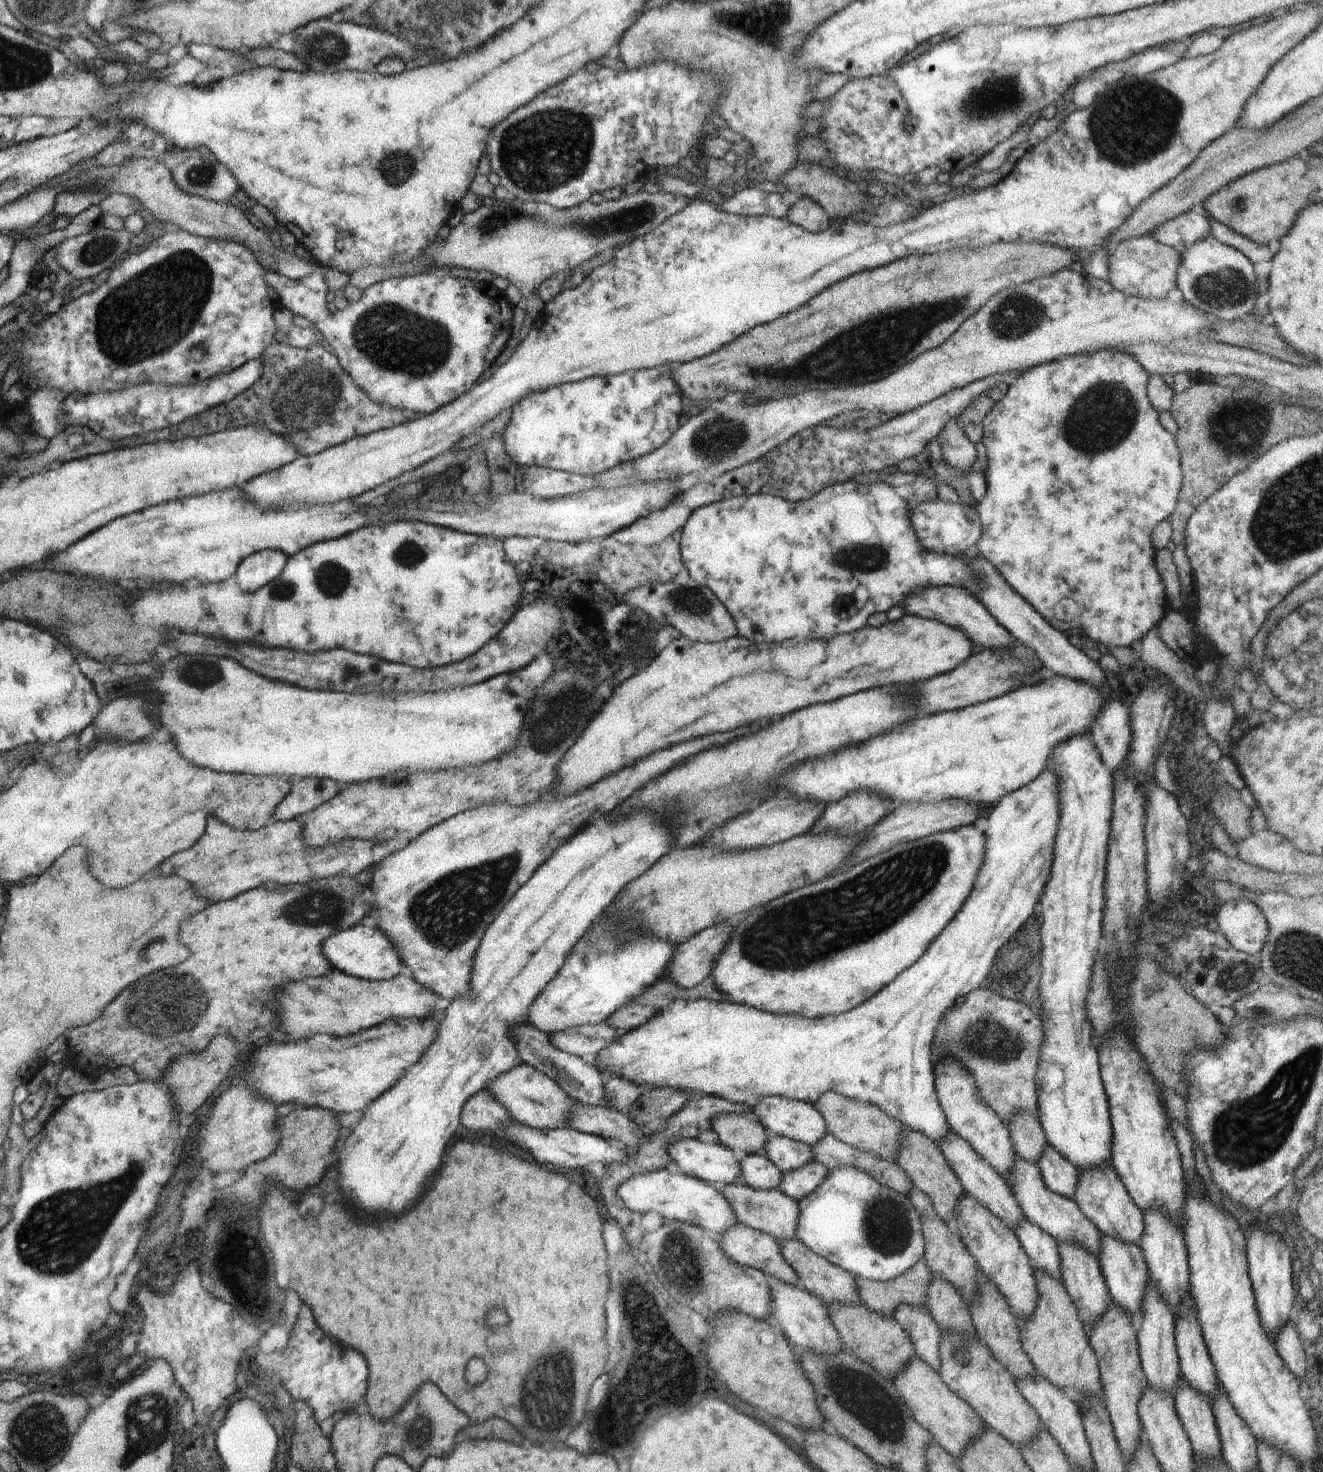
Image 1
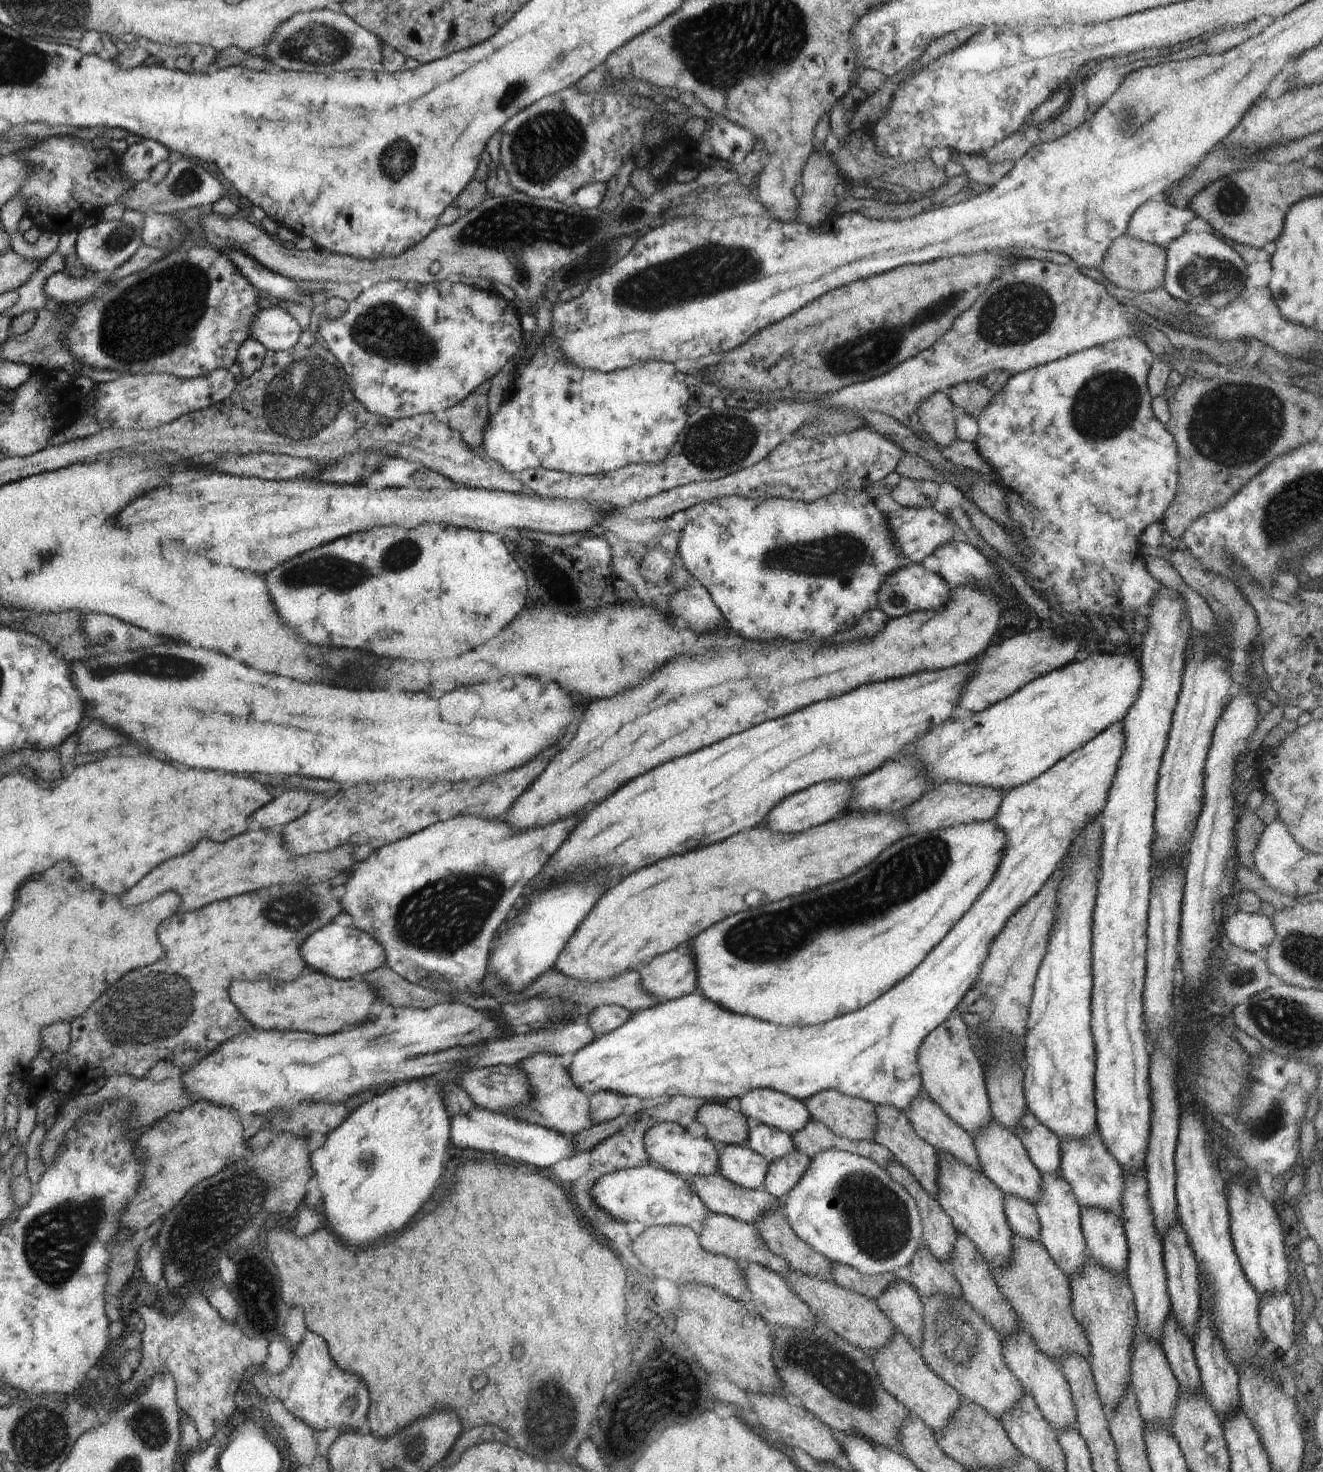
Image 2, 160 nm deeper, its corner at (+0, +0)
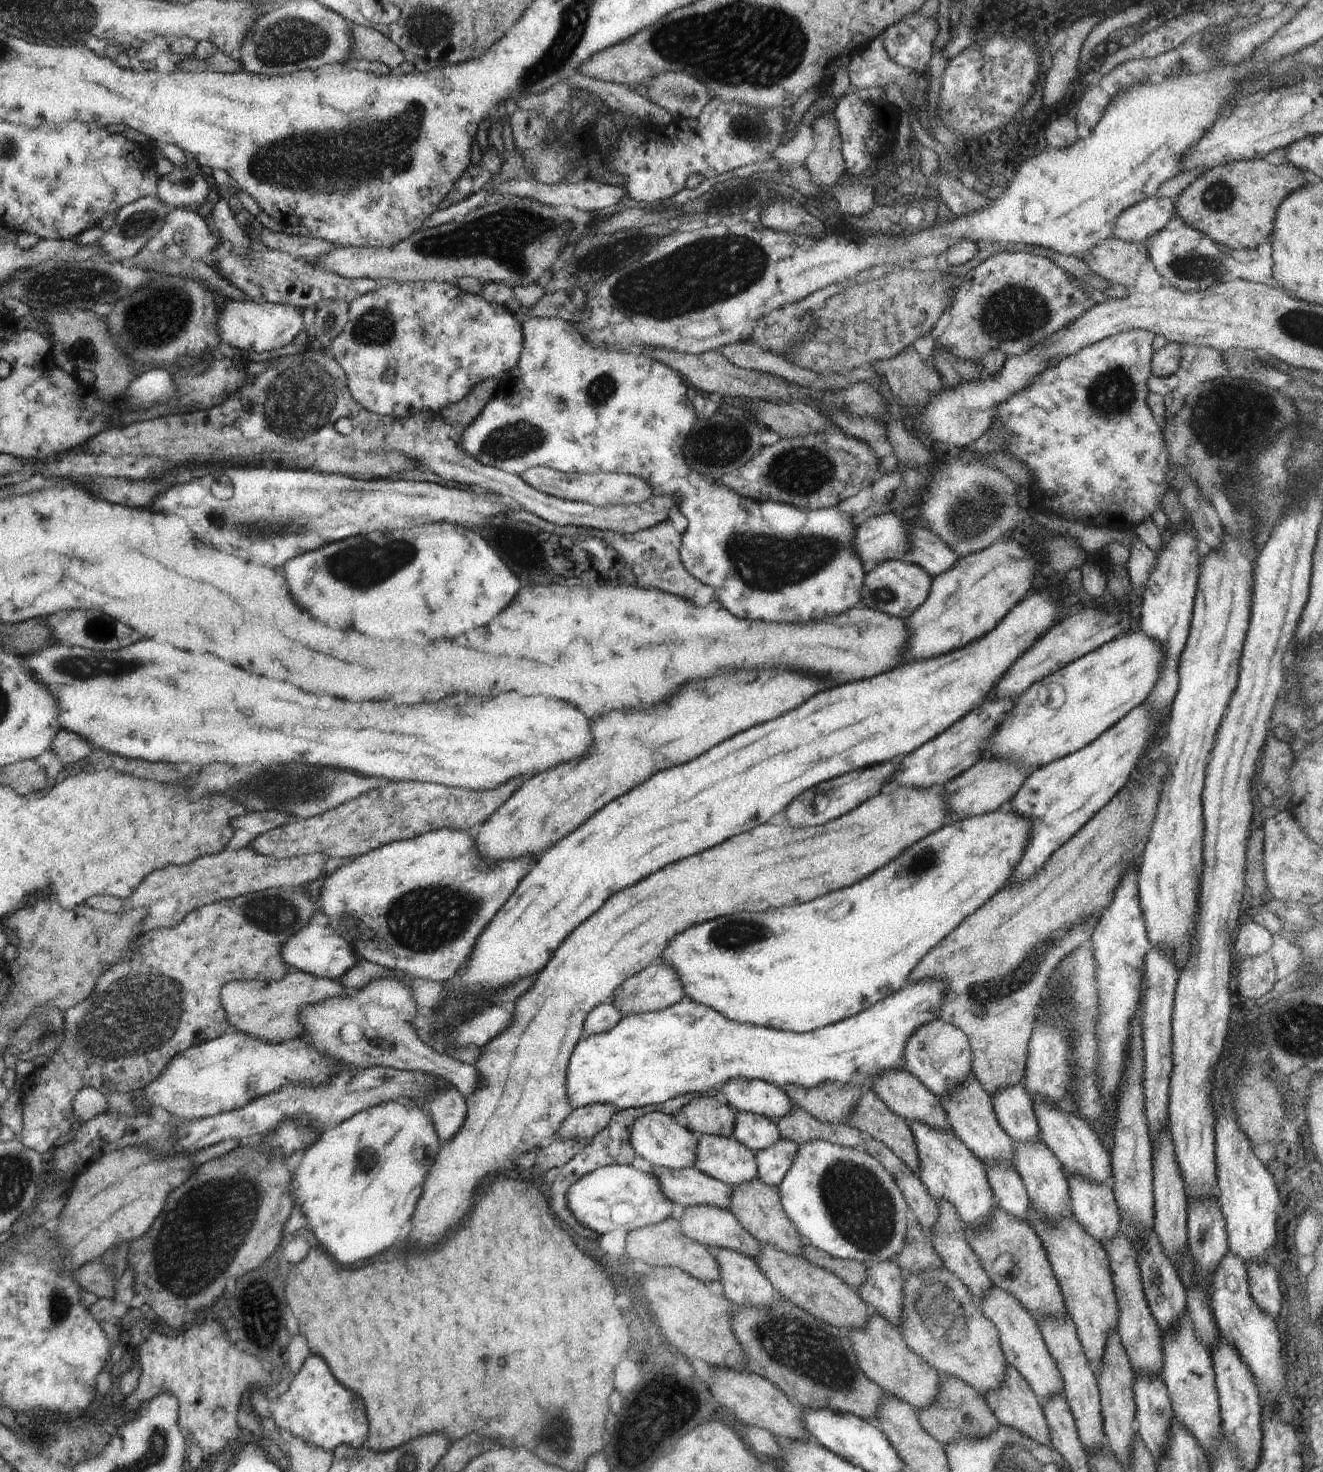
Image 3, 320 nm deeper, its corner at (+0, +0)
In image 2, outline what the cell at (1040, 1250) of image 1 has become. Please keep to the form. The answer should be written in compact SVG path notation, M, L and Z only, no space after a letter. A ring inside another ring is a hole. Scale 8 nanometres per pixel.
M1016 1195L1004 1196L1003 1209L1009 1227L1028 1240L1040 1241L1040 1223L1035 1206Z

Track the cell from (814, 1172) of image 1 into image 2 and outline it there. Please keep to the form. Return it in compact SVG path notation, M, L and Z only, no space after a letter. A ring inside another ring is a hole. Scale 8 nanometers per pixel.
M798 1149L790 1154L768 1163L762 1190L769 1192L777 1199L782 1199L787 1192L797 1185L809 1165L810 1158Z

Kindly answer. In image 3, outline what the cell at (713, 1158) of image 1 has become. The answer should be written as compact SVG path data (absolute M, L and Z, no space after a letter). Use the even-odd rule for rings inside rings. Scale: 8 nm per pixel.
M648 1113L632 1123L630 1144L637 1156L642 1156L654 1167L680 1170L692 1167L697 1149L697 1134L690 1129L680 1126L673 1116L664 1113Z

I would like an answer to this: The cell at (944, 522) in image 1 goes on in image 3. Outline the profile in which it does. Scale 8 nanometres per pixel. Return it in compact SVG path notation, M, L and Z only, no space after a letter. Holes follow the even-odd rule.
M893 512L869 517L852 529L853 550L863 563L902 561L907 553L908 525Z

